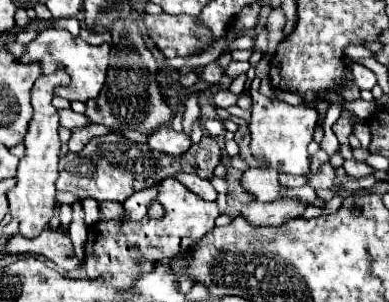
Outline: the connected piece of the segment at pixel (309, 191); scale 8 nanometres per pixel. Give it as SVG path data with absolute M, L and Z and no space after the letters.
M309 185L300 188L288 188L281 191L281 193L288 198L296 198L306 201L315 207L321 207L326 203L325 200L317 197L316 190Z

